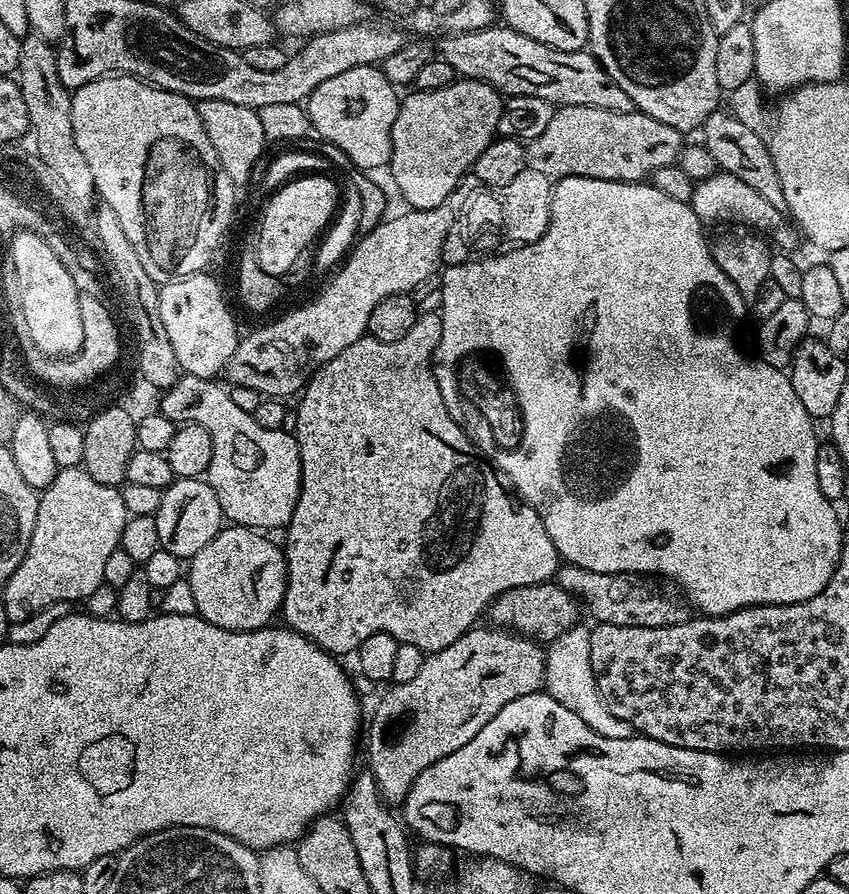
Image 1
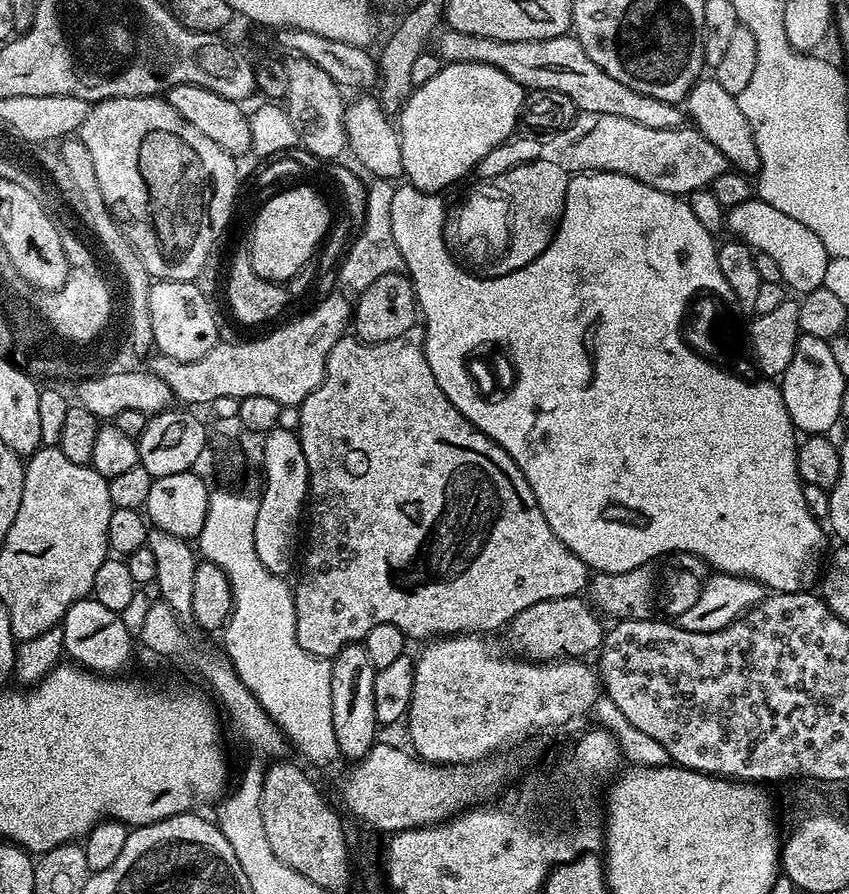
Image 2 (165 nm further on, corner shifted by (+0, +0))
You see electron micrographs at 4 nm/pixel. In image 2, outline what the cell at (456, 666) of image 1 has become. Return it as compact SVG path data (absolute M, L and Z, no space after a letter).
M583 595L567 596L538 602L522 610L522 614L515 616L511 624L507 625L506 633L508 644L513 648L511 651L517 657L533 662L551 662L565 658L584 658L587 652L595 653L604 641L606 624L603 622L597 609Z

